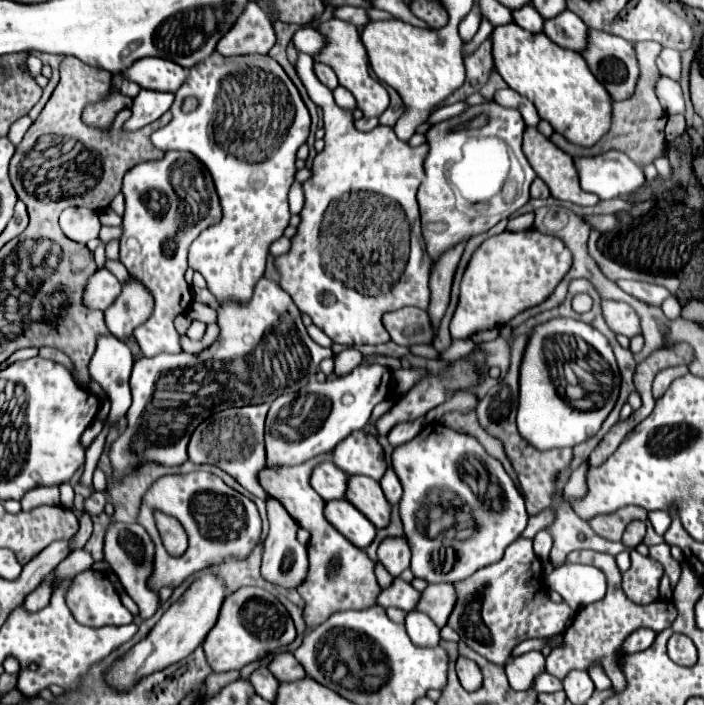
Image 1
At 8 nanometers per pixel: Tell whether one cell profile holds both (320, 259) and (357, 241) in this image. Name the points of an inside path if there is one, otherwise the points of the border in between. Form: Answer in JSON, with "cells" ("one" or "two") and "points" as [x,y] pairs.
{"cells":"one","points":[[337,249]]}

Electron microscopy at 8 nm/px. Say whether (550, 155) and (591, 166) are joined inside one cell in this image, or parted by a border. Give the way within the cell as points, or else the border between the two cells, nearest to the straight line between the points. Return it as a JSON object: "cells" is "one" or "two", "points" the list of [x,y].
{"cells":"two","points":[[573,158],[575,168],[578,172],[580,187],[584,191],[596,194],[601,200]]}

